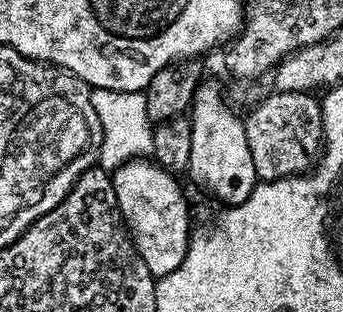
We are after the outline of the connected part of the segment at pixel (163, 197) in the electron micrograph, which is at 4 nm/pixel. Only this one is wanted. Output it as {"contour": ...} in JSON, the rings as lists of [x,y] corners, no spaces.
{"contour":[[[136,159],[117,167],[111,173],[113,191],[117,195],[119,210],[123,216],[123,223],[127,232],[131,234],[131,241],[135,250],[141,255],[145,267],[149,267],[152,277],[158,279],[177,271],[187,254],[187,247],[191,233],[191,213],[187,210],[187,197],[179,186],[180,178],[162,165],[151,159]]]}

